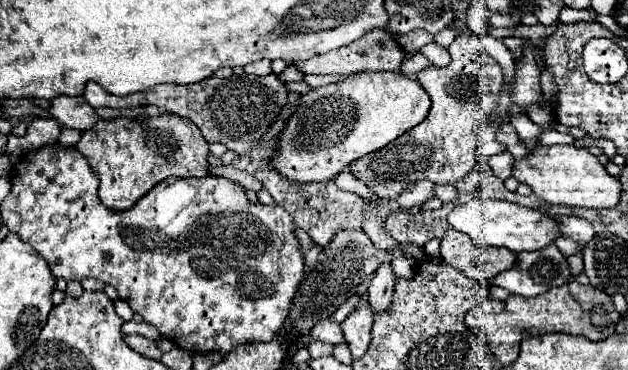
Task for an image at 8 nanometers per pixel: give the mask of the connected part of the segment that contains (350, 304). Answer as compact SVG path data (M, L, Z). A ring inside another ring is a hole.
M355 293L346 302L341 305L334 314L331 315L333 320L341 322L344 320L358 305L361 294Z

